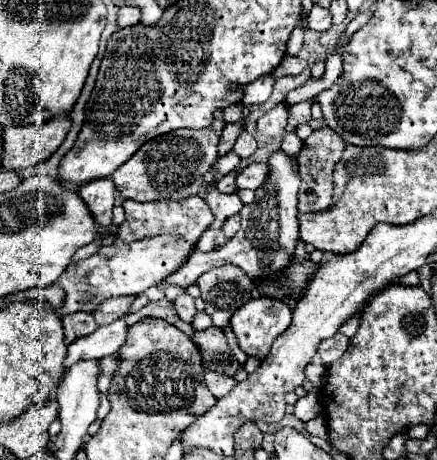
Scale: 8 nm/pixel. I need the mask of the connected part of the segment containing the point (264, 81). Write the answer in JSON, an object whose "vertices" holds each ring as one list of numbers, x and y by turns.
{"vertices":[[270,75,268,77,260,77,256,83,248,85,248,89,244,89,242,103,244,105,260,105,260,103,268,101,268,97,272,93,272,85,274,85,274,79]]}

